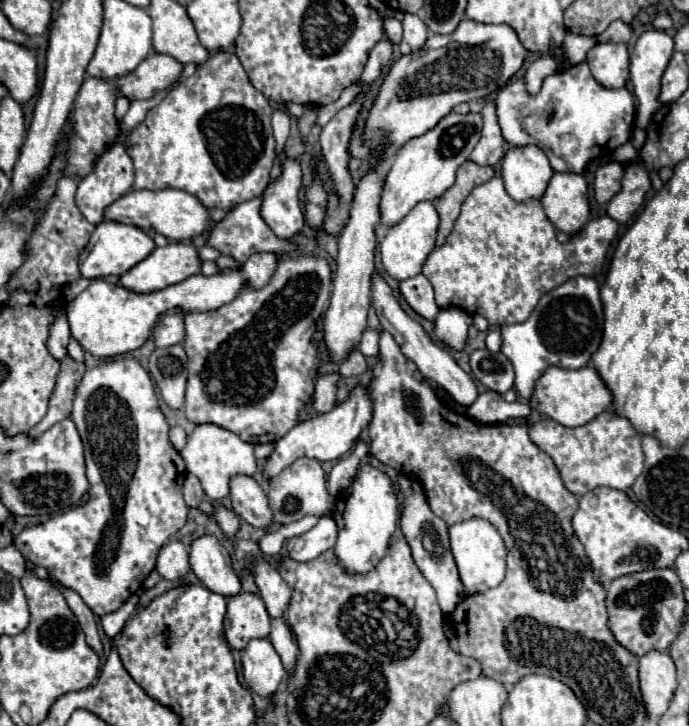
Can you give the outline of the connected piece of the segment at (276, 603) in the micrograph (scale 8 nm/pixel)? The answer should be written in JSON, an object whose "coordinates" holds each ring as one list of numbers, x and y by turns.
{"coordinates":[[252,558,248,564,248,572,254,576,254,582,258,586,258,594,266,604,266,610,272,618,280,618,284,610,288,608,288,598,292,592,288,586,284,586,284,580,280,578,274,564,262,558]]}

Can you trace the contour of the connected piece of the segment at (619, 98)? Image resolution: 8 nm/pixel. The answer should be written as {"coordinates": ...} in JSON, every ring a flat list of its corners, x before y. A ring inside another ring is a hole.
{"coordinates":[[586,62,572,66,570,70,558,72,556,78,546,78,542,86,542,94,530,96,524,92,524,82,516,80,510,82,504,90,496,96,498,102,498,118,502,136,512,146,524,146,524,144,536,144,544,150,550,150,548,160,552,164,552,170,560,172,576,172,582,174,586,164,594,158,598,158,602,152,612,152,618,146,626,144,632,136,632,124,634,124,634,98,632,94,622,90,608,90,600,86],[550,80,556,82,554,94,550,90],[540,114,544,114,544,120,540,120]]}

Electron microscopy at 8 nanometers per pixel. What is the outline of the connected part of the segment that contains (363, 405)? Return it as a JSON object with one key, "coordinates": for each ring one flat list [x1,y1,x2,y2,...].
{"coordinates":[[356,386,358,390,352,390,350,396,342,402,336,402,336,406,326,412,320,414,316,418,298,422,284,438,280,438,276,442,274,452,270,454,270,458,266,460,264,466,264,478,270,480,272,474,280,474,280,470,288,468,296,458,316,458,316,460,336,460,340,456,344,456,360,438,360,432,370,424,372,420,372,398,370,398,370,390,364,390,362,386]]}

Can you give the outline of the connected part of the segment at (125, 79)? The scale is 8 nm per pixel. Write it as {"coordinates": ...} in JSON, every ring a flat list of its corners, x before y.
{"coordinates":[[160,52,148,54,132,72,116,78,116,88,128,100,148,100,178,82,184,64]]}

